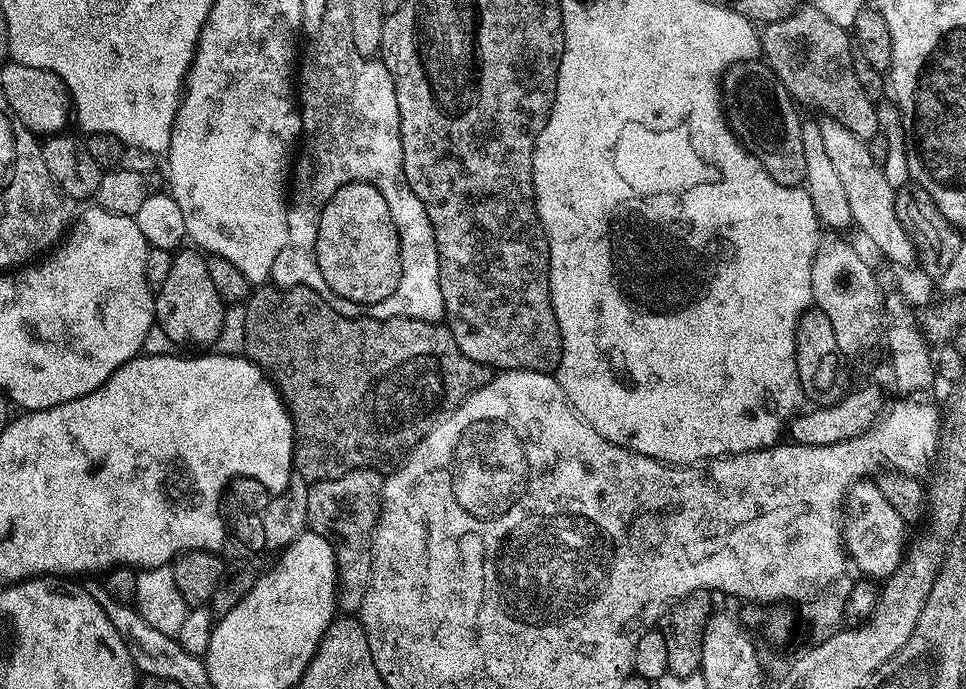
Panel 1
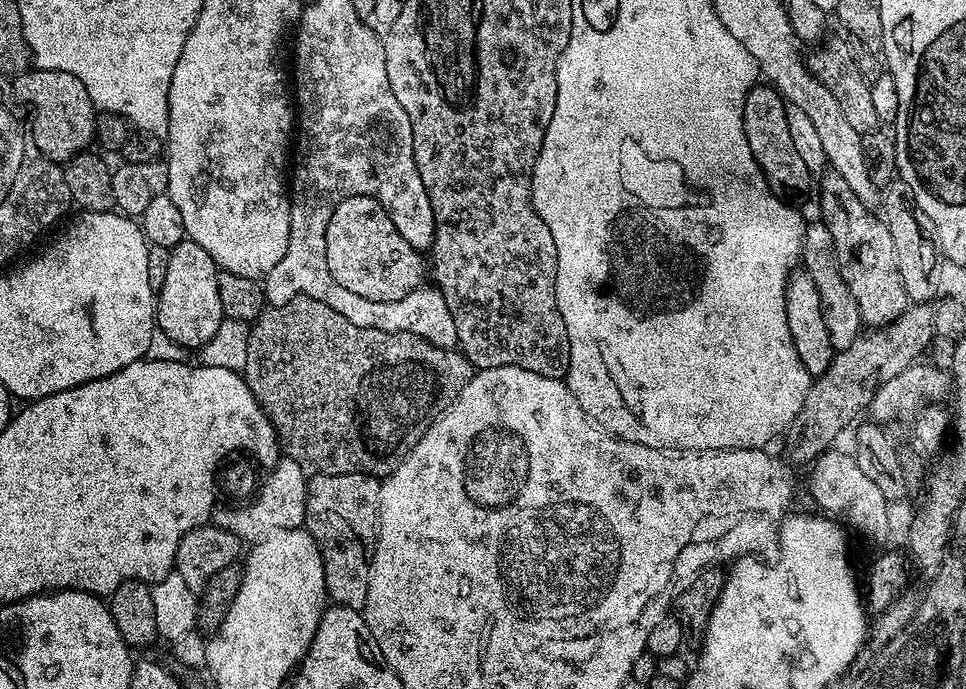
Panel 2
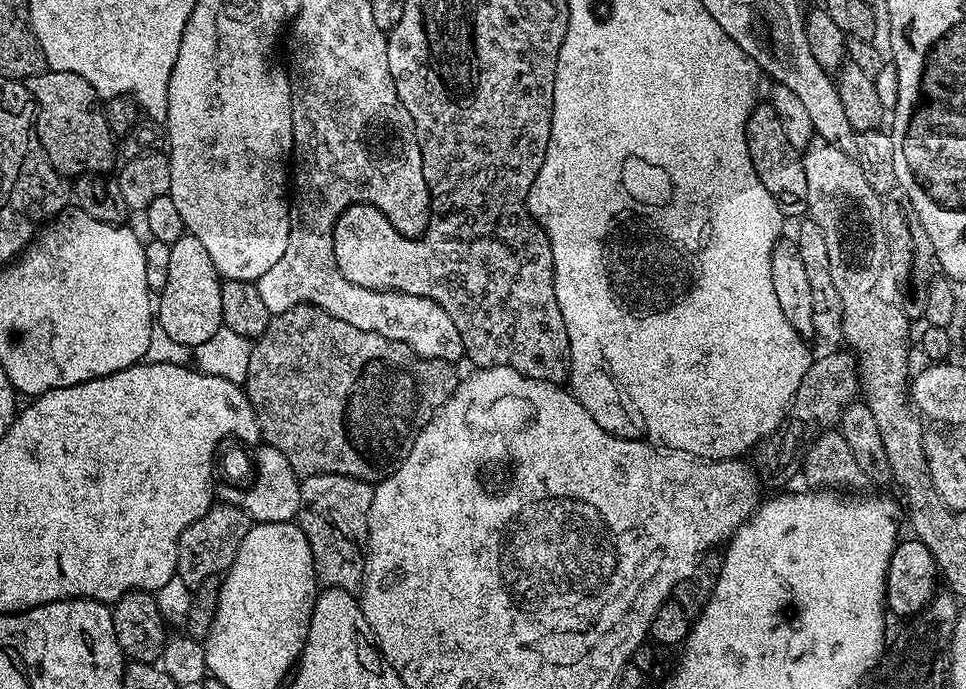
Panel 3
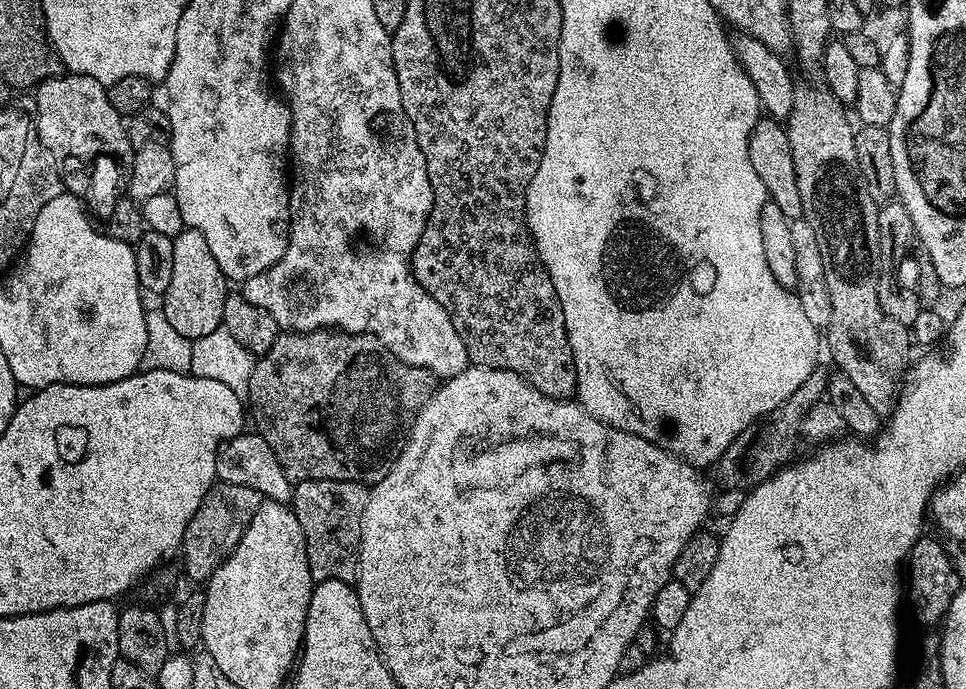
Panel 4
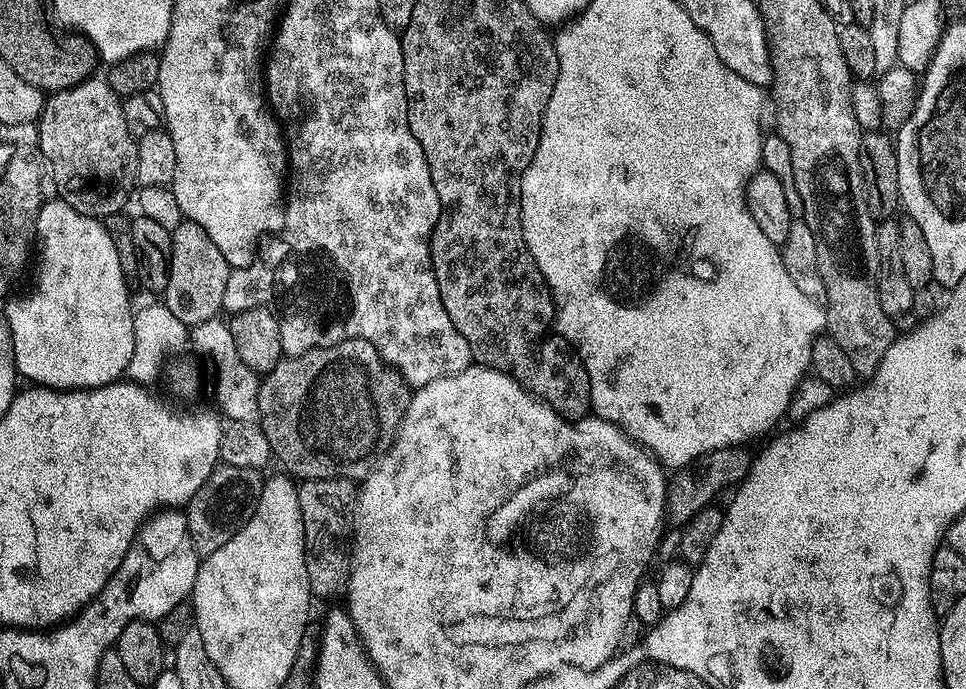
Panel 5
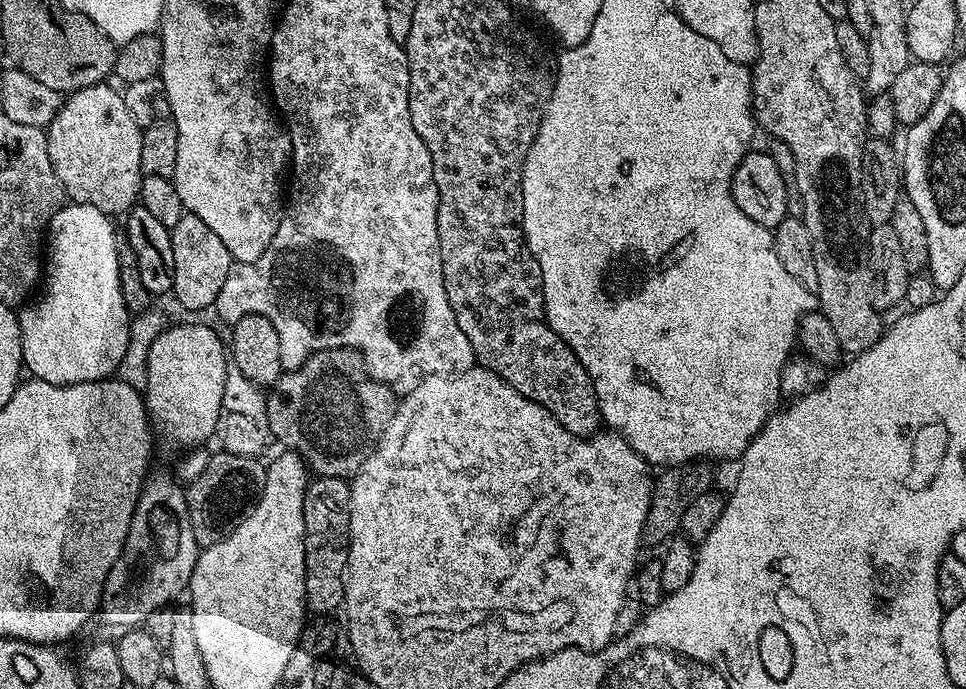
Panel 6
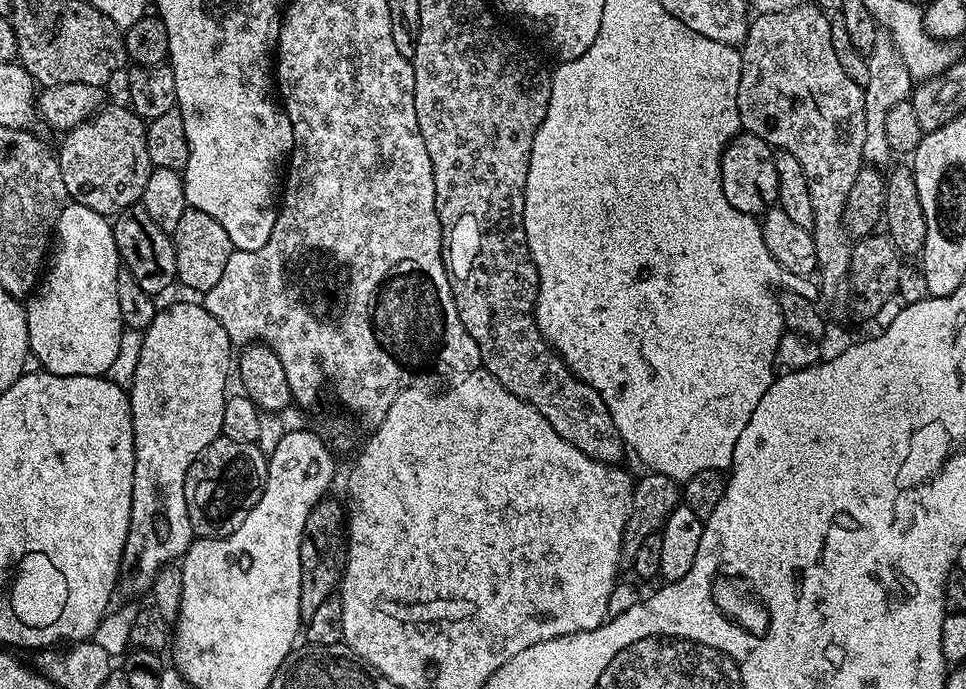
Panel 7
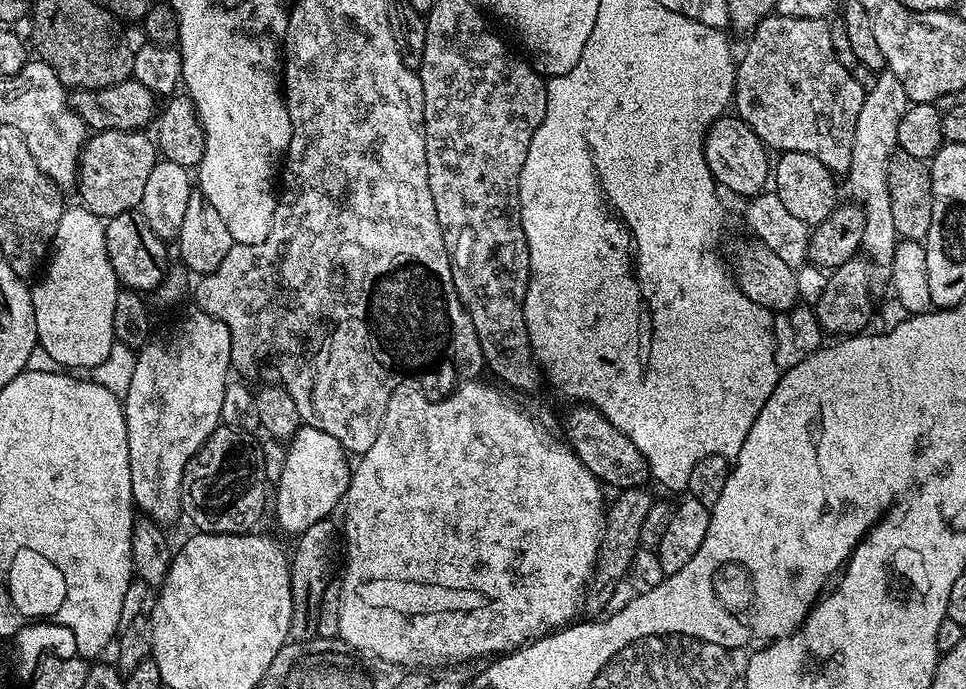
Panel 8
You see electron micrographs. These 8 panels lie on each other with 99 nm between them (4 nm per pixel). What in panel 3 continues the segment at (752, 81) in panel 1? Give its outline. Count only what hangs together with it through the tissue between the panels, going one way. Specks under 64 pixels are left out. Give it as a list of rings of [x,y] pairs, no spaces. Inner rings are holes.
[[[757,103],[744,129],[746,130],[746,146],[750,150],[750,162],[754,162],[754,170],[762,186],[770,190],[770,198],[774,198],[781,216],[803,217],[808,211],[804,157],[801,149],[790,146],[786,133],[782,131],[782,122],[778,122],[778,114],[772,109],[771,103]]]

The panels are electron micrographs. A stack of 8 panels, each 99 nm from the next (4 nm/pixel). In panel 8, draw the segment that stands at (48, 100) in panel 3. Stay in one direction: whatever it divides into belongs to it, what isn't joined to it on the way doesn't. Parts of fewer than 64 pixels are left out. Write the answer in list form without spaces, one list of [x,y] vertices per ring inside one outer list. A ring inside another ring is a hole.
[[[147,131],[92,132],[80,151],[79,203],[101,218],[137,211],[142,202],[142,193],[146,191],[146,181],[150,179],[150,170],[154,170],[157,159],[155,139]]]

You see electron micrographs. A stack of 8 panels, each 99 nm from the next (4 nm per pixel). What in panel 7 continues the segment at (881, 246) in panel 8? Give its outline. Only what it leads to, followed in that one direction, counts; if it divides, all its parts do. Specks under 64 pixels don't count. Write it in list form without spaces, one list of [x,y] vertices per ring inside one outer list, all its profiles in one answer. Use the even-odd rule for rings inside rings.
[[[877,35],[872,49],[867,52],[868,69],[870,78],[863,84],[864,113],[866,114],[866,138],[862,141],[862,154],[864,163],[868,166],[883,166],[888,159],[894,156],[890,142],[886,140],[886,117],[890,110],[898,106],[898,102],[911,97],[914,81],[910,70],[906,70],[906,62],[902,62],[902,54],[894,46],[888,35]]]

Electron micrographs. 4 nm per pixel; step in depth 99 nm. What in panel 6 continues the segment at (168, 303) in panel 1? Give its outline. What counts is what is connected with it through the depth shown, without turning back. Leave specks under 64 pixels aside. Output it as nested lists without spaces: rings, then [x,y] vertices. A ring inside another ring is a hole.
[[[185,212],[182,218],[178,218],[178,226],[174,226],[170,231],[174,246],[171,295],[176,296],[177,302],[188,312],[200,312],[203,308],[211,309],[218,298],[218,290],[222,290],[223,284],[226,283],[226,274],[230,274],[234,263],[230,250],[226,250],[226,242],[222,242],[222,238],[218,238],[218,234],[214,234],[214,230],[210,230],[210,226],[206,226],[206,222],[202,222],[202,218],[198,218],[192,212]]]

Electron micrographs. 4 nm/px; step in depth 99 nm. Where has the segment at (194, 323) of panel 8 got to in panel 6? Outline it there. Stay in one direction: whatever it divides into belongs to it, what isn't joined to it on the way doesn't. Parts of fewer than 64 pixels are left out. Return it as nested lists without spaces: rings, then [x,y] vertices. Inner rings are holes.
[[[176,324],[173,326],[165,327],[163,332],[160,332],[153,340],[153,344],[150,346],[148,365],[146,366],[146,382],[142,389],[142,395],[144,398],[144,406],[148,410],[149,421],[155,430],[155,433],[164,438],[168,444],[174,444],[176,446],[184,446],[186,450],[195,449],[203,440],[211,441],[216,431],[216,423],[220,417],[221,412],[224,411],[224,403],[222,402],[222,386],[226,382],[226,374],[230,367],[230,356],[226,351],[226,344],[220,341],[220,336],[212,328],[207,328],[204,324]],[[149,475],[140,490],[122,554],[114,562],[100,595],[105,622],[140,626],[154,611],[167,609],[171,600],[191,585],[197,555],[185,489],[168,476]]]

